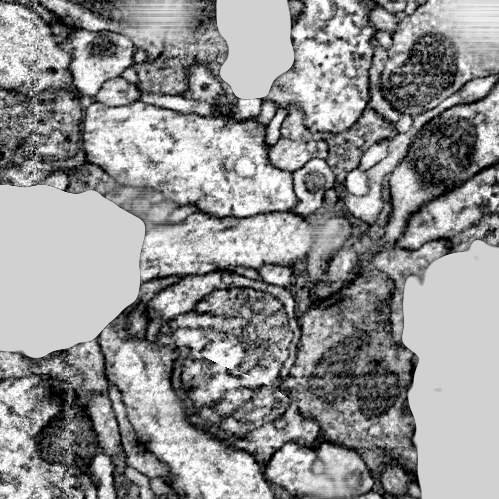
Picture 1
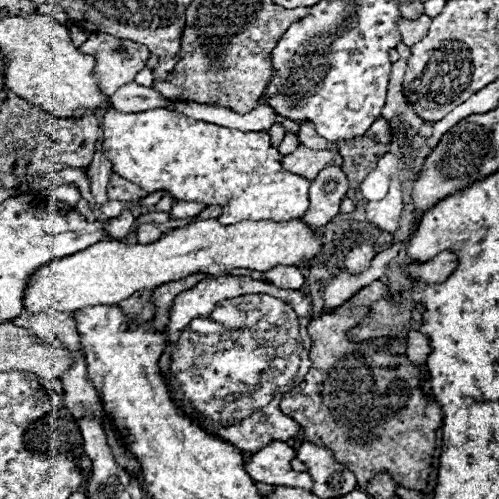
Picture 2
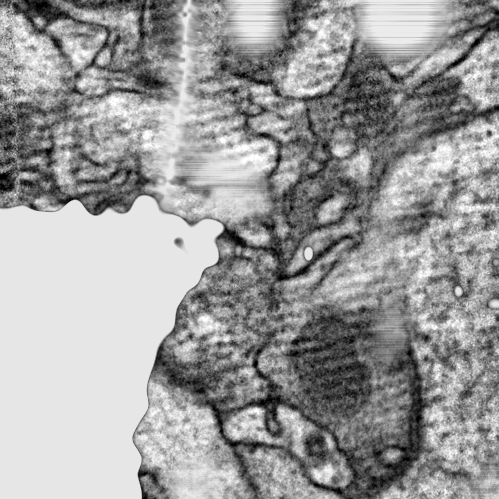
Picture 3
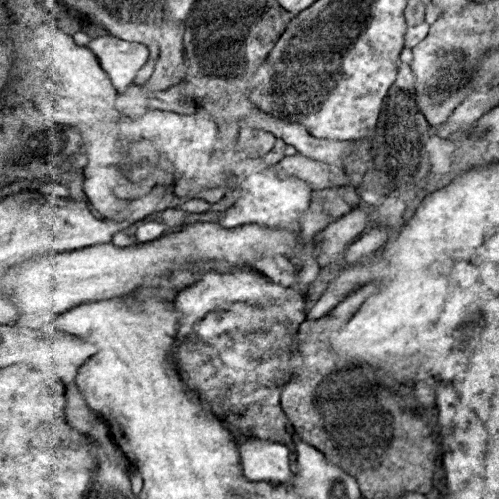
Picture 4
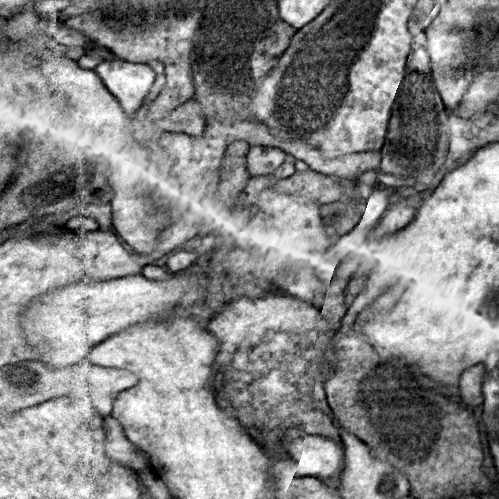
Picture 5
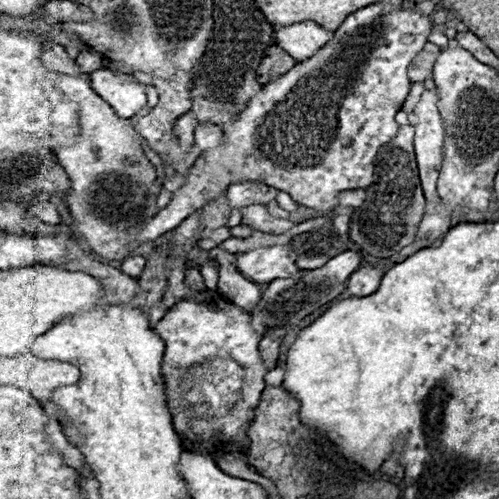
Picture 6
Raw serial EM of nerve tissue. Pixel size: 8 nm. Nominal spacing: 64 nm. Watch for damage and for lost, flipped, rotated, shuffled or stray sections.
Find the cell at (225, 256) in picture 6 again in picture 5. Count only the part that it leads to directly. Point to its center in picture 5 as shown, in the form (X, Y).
(307, 287)

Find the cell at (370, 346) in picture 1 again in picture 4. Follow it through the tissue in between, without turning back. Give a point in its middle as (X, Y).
(339, 405)

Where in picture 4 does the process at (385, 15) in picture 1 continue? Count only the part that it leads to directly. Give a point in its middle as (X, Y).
(414, 34)

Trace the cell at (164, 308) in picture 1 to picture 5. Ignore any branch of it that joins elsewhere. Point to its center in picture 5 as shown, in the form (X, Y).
(244, 322)

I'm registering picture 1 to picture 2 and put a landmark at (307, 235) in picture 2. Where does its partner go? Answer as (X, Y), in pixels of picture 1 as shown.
(291, 230)

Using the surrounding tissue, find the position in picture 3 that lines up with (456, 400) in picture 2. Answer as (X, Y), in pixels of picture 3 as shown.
(432, 354)

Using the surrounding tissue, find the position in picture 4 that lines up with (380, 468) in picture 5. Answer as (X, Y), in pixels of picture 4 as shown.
(331, 475)

